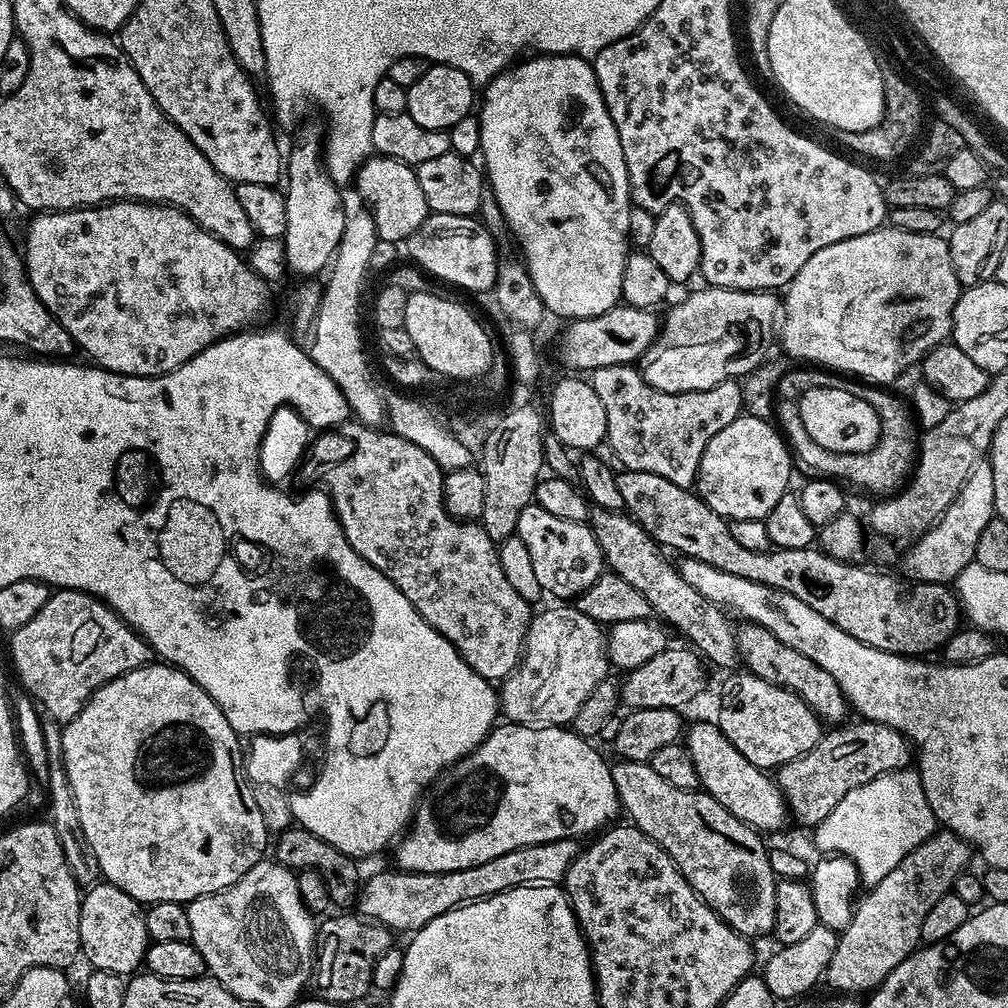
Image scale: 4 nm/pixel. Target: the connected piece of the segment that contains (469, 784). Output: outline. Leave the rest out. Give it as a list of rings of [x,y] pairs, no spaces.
[[[511,722],[497,723],[469,756],[444,769],[420,797],[406,831],[395,845],[395,867],[402,872],[466,870],[490,862],[490,858],[510,854],[510,850],[555,840],[591,837],[607,829],[615,821],[612,819],[621,815],[622,805],[609,761],[604,761],[592,744],[595,743],[568,726],[531,728]]]

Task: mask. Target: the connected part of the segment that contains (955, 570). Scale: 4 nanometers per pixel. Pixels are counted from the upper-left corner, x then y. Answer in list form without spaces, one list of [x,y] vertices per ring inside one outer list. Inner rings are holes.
[[[981,462],[976,464],[968,475],[958,498],[954,498],[954,502],[950,502],[950,506],[940,515],[939,520],[905,551],[909,552],[904,556],[903,575],[925,584],[951,585],[956,576],[962,574],[964,567],[975,561],[978,537],[995,516],[992,465]]]

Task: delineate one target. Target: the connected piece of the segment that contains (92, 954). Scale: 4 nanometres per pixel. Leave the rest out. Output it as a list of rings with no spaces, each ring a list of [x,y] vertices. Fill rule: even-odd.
[[[101,882],[83,893],[80,902],[80,950],[83,959],[92,963],[93,969],[110,970],[128,978],[145,963],[150,941],[144,912],[130,894],[118,886]],[[136,968],[136,969],[135,969]]]

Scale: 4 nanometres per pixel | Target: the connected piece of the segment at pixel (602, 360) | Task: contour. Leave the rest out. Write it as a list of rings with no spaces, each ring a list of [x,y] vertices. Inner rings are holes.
[[[621,302],[606,310],[606,314],[571,321],[560,336],[558,358],[568,370],[580,374],[591,374],[602,366],[635,365],[655,343],[662,328],[656,314],[653,309],[635,308]]]

